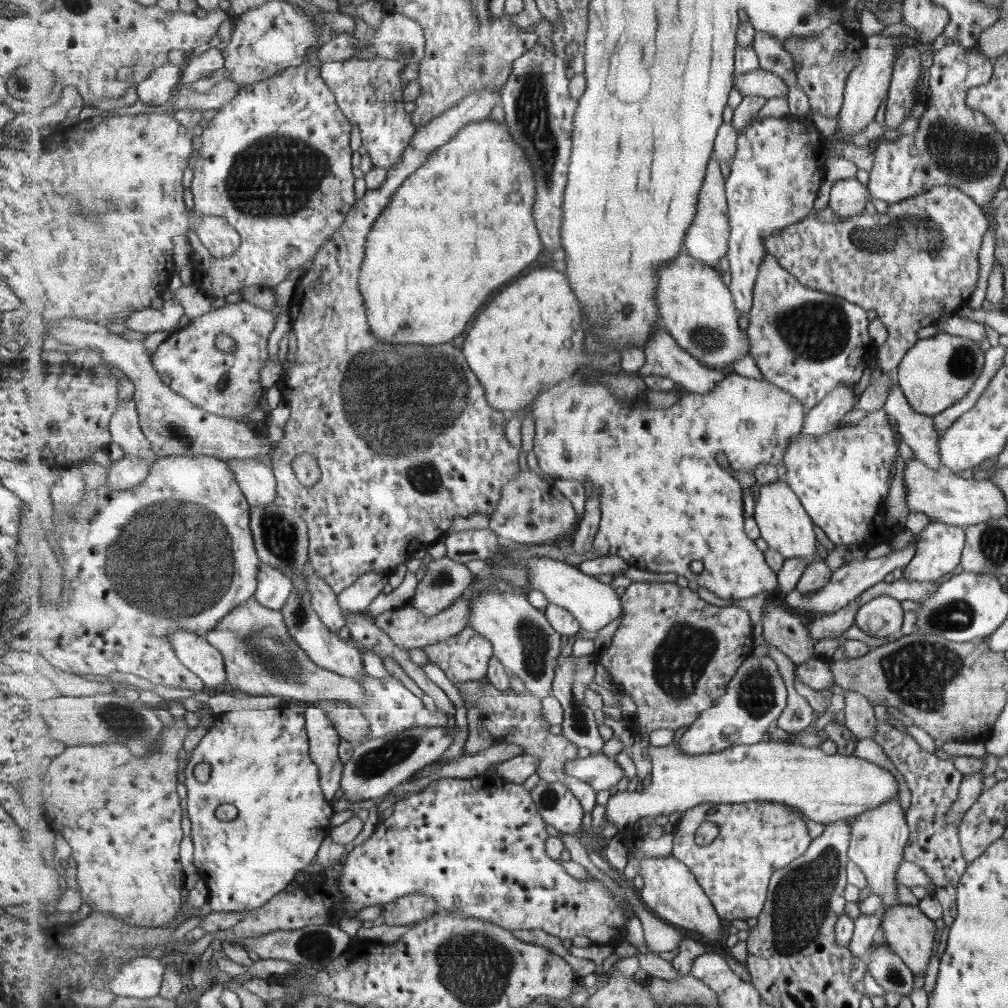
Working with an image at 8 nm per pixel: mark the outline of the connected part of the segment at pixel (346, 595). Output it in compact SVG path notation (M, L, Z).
M377 571L360 576L352 587L338 596L338 602L344 614L366 613L387 584L389 584L389 577Z

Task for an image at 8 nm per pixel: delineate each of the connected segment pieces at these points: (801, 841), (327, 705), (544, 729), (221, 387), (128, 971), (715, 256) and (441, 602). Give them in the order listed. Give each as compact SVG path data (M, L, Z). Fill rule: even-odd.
M773 801L727 805L706 803L687 810L674 827L672 854L682 860L695 874L699 884L705 889L716 911L726 924L737 919L757 919L761 911L764 910L765 903L768 902L772 877L778 871L791 865L794 860L803 856L812 846L814 839L809 836L807 822L793 810L791 805ZM703 822L713 822L718 827L719 834L712 843L699 846L693 840L695 840L695 834Z
M315 700L307 702L308 706L317 705L325 709L331 717L339 736L348 740L354 747L364 745L371 733L369 720L359 707L353 707L342 700Z
M485 677L475 681L483 681L486 686L486 693L482 698L470 698L469 696L468 699L467 694L458 688L459 694L464 700L465 708L471 711L473 707L477 707L480 710L478 717L489 734L489 740L485 742L485 746L475 748L473 754L487 750L496 744L518 744L524 748L525 755L535 755L542 760L537 772L540 779L545 779L550 783L568 784L568 787L580 798L584 812L593 812L595 802L597 802L597 791L584 780L579 780L564 771L565 765L579 756L579 747L562 735L555 736L549 732L550 726L545 722L542 715L541 699L529 691L517 693L513 689L499 690L488 679L485 681Z
M241 300L234 304L212 309L206 315L195 318L179 330L172 331L152 355L155 370L170 378L170 388L190 400L195 406L204 408L217 416L231 417L235 420L248 421L247 416L253 412L258 400L264 396L261 384L261 368L269 362L269 334L275 330L273 312ZM226 334L234 341L234 351L223 352L217 348L217 336Z
M139 956L126 962L112 982L109 989L119 996L153 998L160 994L162 982L168 967L167 958Z
M717 156L710 160L705 182L700 190L698 211L693 219L693 224L687 231L685 250L691 256L697 257L705 264L718 268L719 260L727 257L729 253L730 236L732 227L728 215L728 195L726 192L725 178L721 174L721 166Z
M449 555L432 560L410 606L419 608L427 617L435 617L447 611L461 599L470 588L476 575L465 564L453 560Z

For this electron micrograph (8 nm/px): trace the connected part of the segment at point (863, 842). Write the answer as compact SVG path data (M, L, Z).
M897 797L854 817L848 858L868 877L871 894L880 896L881 900L884 900L882 912L886 911L887 907L897 904L896 874L903 860L903 846L907 846L909 832L905 812L901 809Z

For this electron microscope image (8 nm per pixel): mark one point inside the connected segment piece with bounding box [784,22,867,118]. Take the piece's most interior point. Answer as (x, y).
(826, 61)

